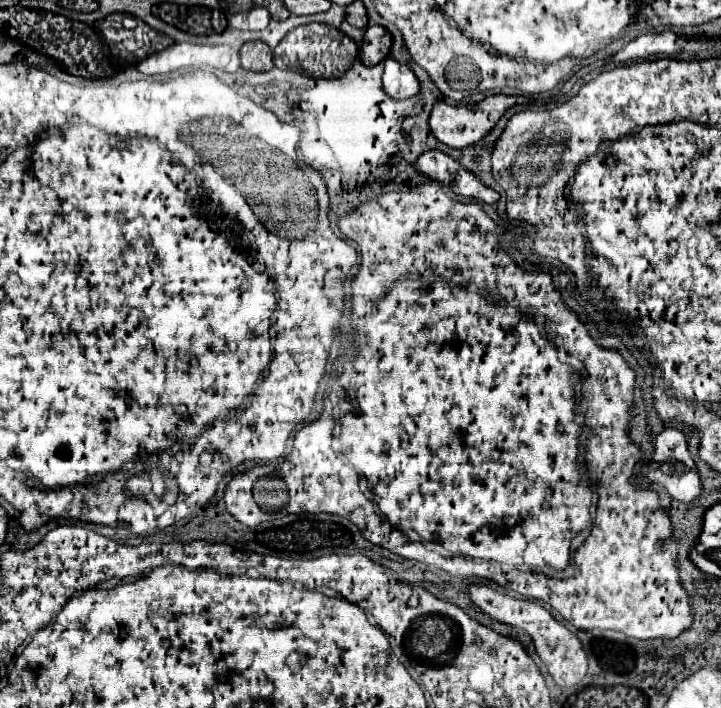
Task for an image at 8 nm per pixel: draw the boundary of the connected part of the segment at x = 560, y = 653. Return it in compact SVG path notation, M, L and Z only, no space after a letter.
M480 583L470 585L468 593L470 593L472 603L476 603L478 609L484 615L492 617L494 621L518 627L518 629L526 631L532 637L536 653L546 663L546 669L554 677L558 687L572 687L572 685L576 685L576 683L580 683L584 679L586 669L588 669L588 661L586 661L586 653L582 649L582 643L578 641L578 637L572 631L568 631L562 623L558 623L550 615L550 611L546 611L540 603L536 603L536 601L522 601L522 599L498 593L494 589L490 589L488 585L480 585Z

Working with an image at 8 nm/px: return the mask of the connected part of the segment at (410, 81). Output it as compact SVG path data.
M388 57L384 61L382 83L384 83L384 93L388 97L392 97L392 99L408 99L408 97L414 97L418 93L418 89L420 89L418 79L410 71L410 67L394 61L392 57Z

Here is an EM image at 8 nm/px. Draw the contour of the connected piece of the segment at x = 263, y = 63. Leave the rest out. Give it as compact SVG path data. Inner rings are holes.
M262 41L244 43L240 47L240 63L242 63L242 69L248 69L248 71L268 71L274 67L272 51Z

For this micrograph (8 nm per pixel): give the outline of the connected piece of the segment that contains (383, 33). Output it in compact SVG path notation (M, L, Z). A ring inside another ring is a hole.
M372 25L366 29L362 45L360 45L360 61L366 67L372 67L376 63L380 63L392 45L392 37L388 33L388 29L380 27L380 25Z

